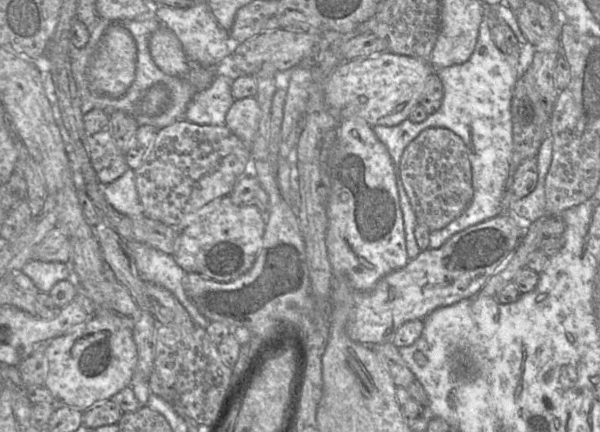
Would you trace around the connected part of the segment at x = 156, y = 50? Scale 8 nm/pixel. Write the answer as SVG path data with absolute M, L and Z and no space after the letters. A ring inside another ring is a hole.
M165 26L150 36L149 51L154 63L163 73L186 79L188 59L177 37Z

